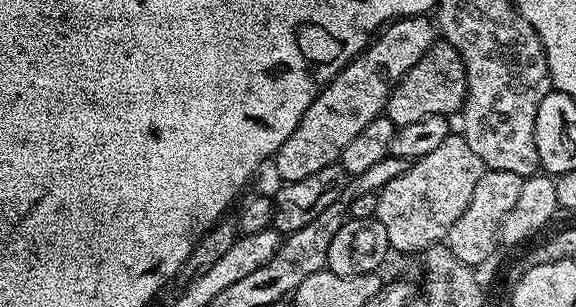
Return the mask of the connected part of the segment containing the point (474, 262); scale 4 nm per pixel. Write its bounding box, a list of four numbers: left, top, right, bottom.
[445,170,522,267]

